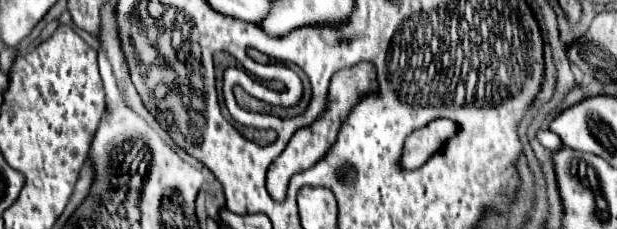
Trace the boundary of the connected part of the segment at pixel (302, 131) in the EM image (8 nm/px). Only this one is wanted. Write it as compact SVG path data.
M359 64L355 68L337 72L331 78L329 92L327 92L327 106L321 112L321 116L311 126L299 128L293 134L293 138L289 140L287 148L269 166L269 172L267 172L267 190L269 190L269 194L275 196L277 202L285 200L285 192L287 192L287 184L289 184L291 176L297 174L297 172L303 172L303 170L311 168L315 164L315 160L323 156L323 150L327 150L335 142L339 126L345 120L345 116L349 114L349 110L353 108L353 104L359 100L361 94L365 94L367 90L373 90L373 88L377 88L377 80L375 80L375 68L371 68L369 64Z

